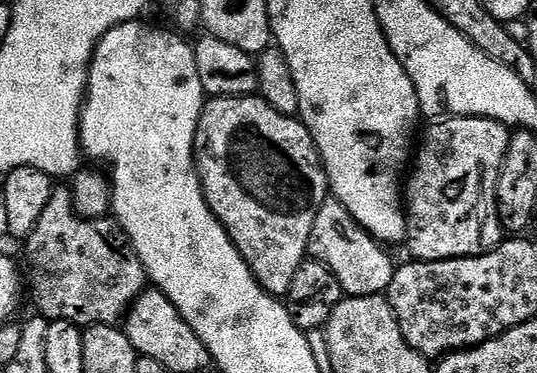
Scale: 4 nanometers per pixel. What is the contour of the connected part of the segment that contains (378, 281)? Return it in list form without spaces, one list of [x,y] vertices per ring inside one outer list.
[[[329,196],[322,208],[318,208],[318,216],[314,216],[314,228],[310,232],[308,252],[315,261],[326,264],[326,268],[338,276],[338,284],[342,284],[347,297],[374,296],[387,291],[398,266],[392,263],[391,256],[384,250],[387,249],[370,232],[366,232],[336,198]]]

